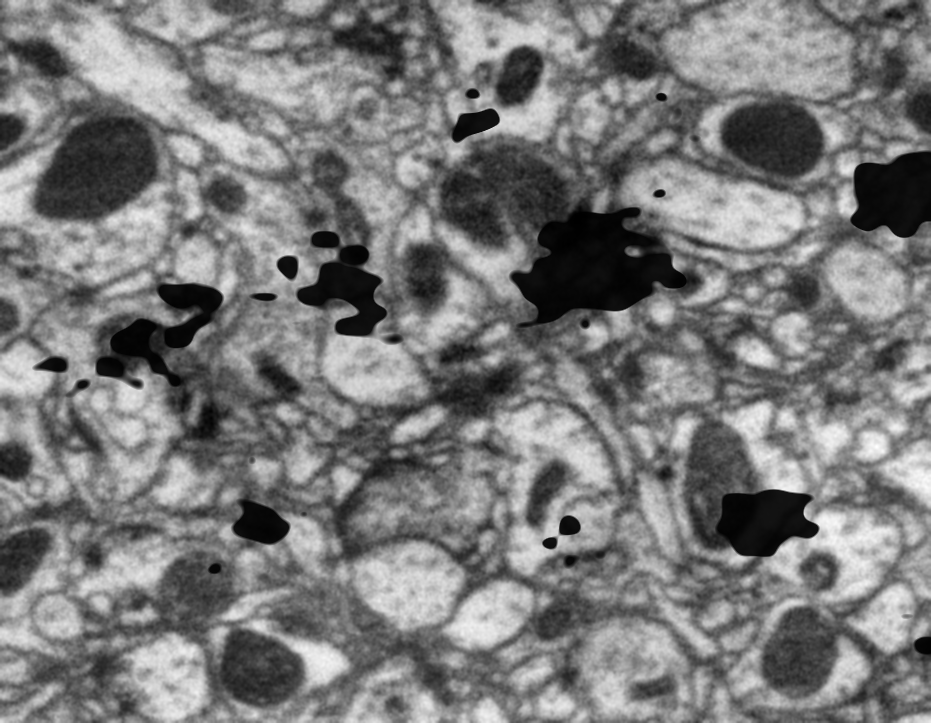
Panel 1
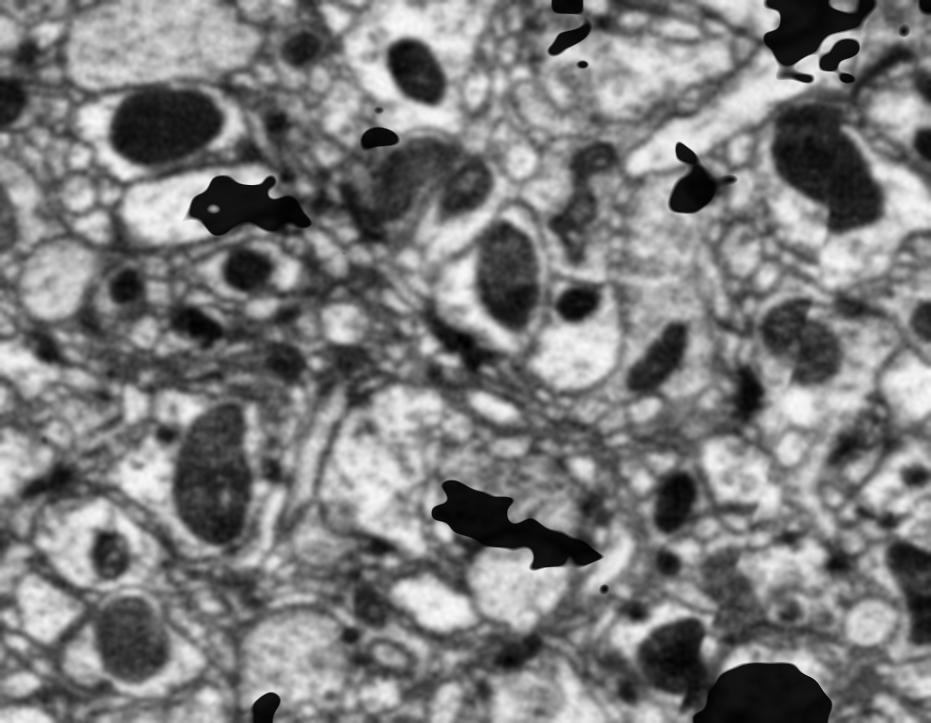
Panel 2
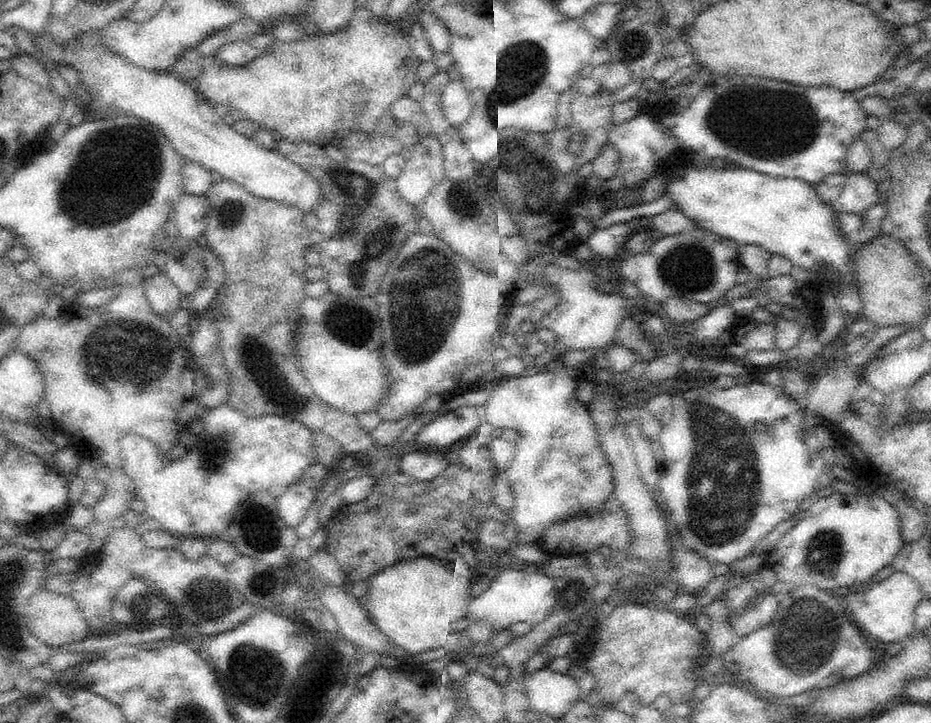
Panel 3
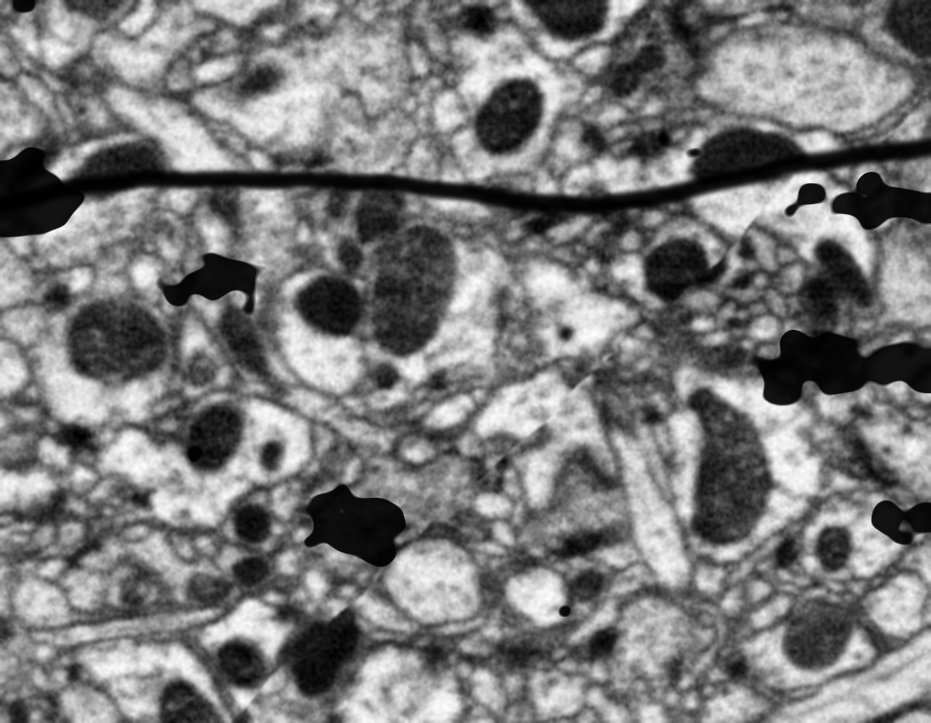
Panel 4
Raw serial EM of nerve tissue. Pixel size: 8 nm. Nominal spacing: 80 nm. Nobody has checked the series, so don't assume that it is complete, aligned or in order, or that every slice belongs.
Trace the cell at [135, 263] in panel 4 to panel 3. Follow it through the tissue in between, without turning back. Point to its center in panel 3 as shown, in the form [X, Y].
[164, 297]

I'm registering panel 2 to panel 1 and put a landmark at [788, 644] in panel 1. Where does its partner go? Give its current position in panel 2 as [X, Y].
[145, 634]

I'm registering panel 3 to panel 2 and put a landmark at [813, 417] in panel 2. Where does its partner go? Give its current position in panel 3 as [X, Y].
[113, 419]

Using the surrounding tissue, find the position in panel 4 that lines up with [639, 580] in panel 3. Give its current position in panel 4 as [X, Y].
[646, 577]

